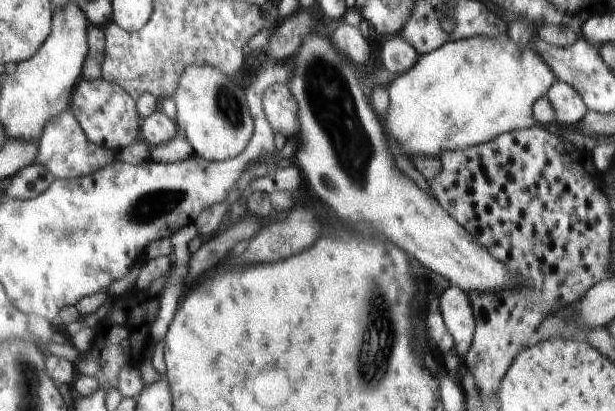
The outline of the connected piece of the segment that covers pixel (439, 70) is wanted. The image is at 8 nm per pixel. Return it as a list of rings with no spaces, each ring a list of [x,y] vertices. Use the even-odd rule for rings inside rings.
[[[503,34],[499,38],[475,36],[473,38],[447,42],[439,50],[420,56],[419,61],[417,61],[411,70],[405,74],[399,74],[393,82],[387,85],[390,102],[384,117],[386,133],[395,139],[401,151],[408,156],[410,161],[412,156],[439,158],[439,156],[446,152],[460,152],[471,146],[479,146],[487,142],[492,142],[501,134],[508,134],[515,130],[527,129],[528,127],[539,125],[533,115],[532,107],[540,98],[547,95],[549,89],[555,85],[556,81],[556,75],[553,75],[552,69],[540,58],[540,55],[530,43],[524,49],[520,50],[507,34]]]

